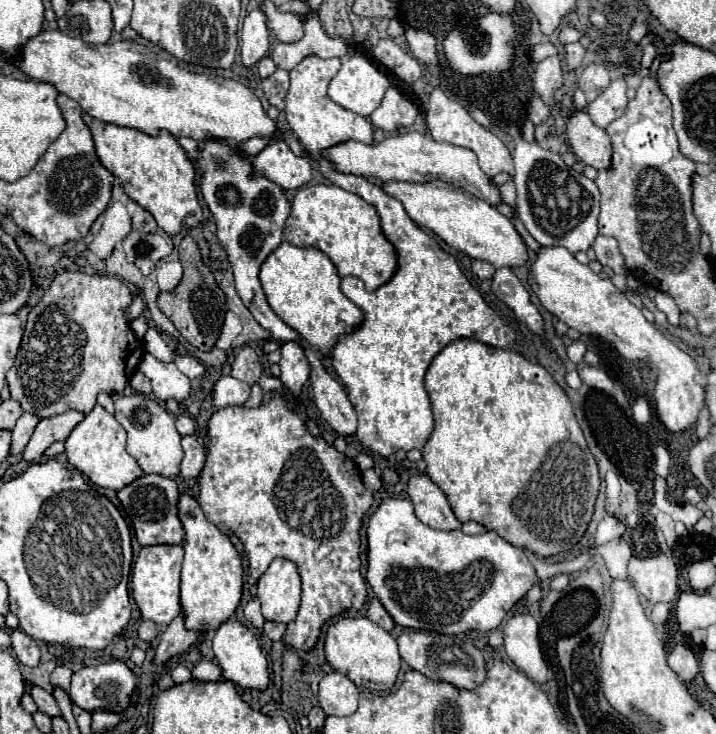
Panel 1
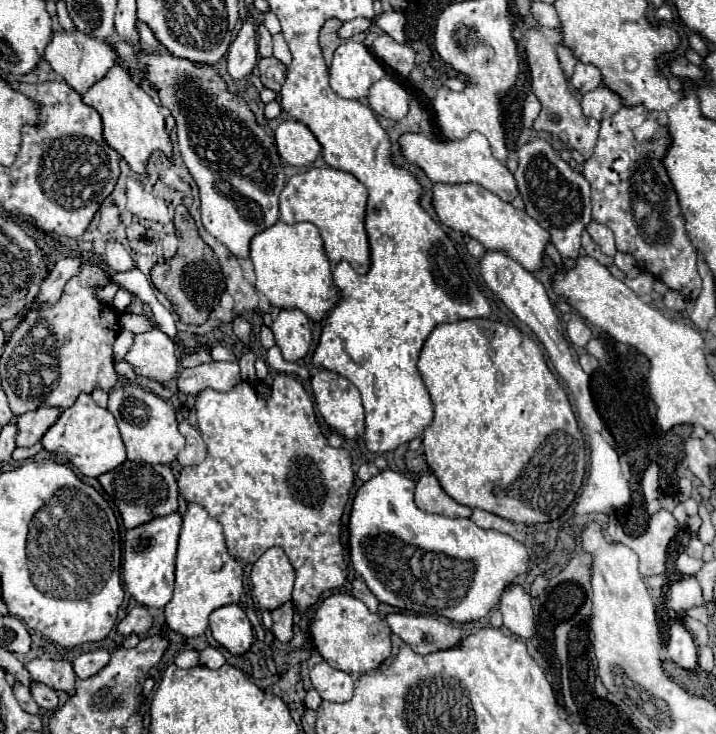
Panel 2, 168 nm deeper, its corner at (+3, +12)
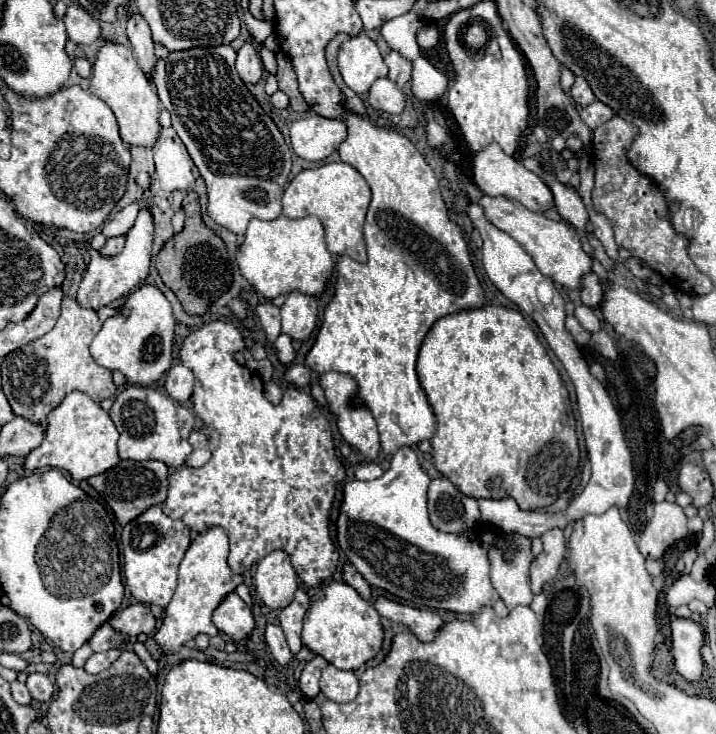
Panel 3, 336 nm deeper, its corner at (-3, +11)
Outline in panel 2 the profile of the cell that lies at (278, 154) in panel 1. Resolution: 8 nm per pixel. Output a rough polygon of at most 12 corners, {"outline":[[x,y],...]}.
{"outline":[[297,120],[275,130],[279,156],[291,166],[321,154],[315,134]]}

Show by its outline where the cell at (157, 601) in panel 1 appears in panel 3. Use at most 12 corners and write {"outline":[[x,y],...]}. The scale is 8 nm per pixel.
{"outline":[[151,507],[125,525],[123,577],[167,607],[189,527]]}

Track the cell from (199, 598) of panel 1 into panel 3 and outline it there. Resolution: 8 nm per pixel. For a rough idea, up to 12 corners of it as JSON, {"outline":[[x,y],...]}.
{"outline":[[209,527],[191,541],[155,641],[179,651],[243,583],[229,537]]}

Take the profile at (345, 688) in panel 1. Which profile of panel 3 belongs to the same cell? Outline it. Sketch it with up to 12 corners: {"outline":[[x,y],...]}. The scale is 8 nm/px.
{"outline":[[327,665],[321,693],[335,703],[349,703],[359,693],[353,671]]}

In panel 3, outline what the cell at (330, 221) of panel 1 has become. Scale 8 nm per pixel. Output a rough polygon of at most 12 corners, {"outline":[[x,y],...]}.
{"outline":[[347,163],[293,177],[283,215],[315,215],[327,249],[367,261],[371,189]]}

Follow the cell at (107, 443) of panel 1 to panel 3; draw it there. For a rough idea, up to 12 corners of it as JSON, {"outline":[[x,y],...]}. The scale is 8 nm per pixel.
{"outline":[[73,391],[25,467],[89,479],[119,463],[119,431]]}

